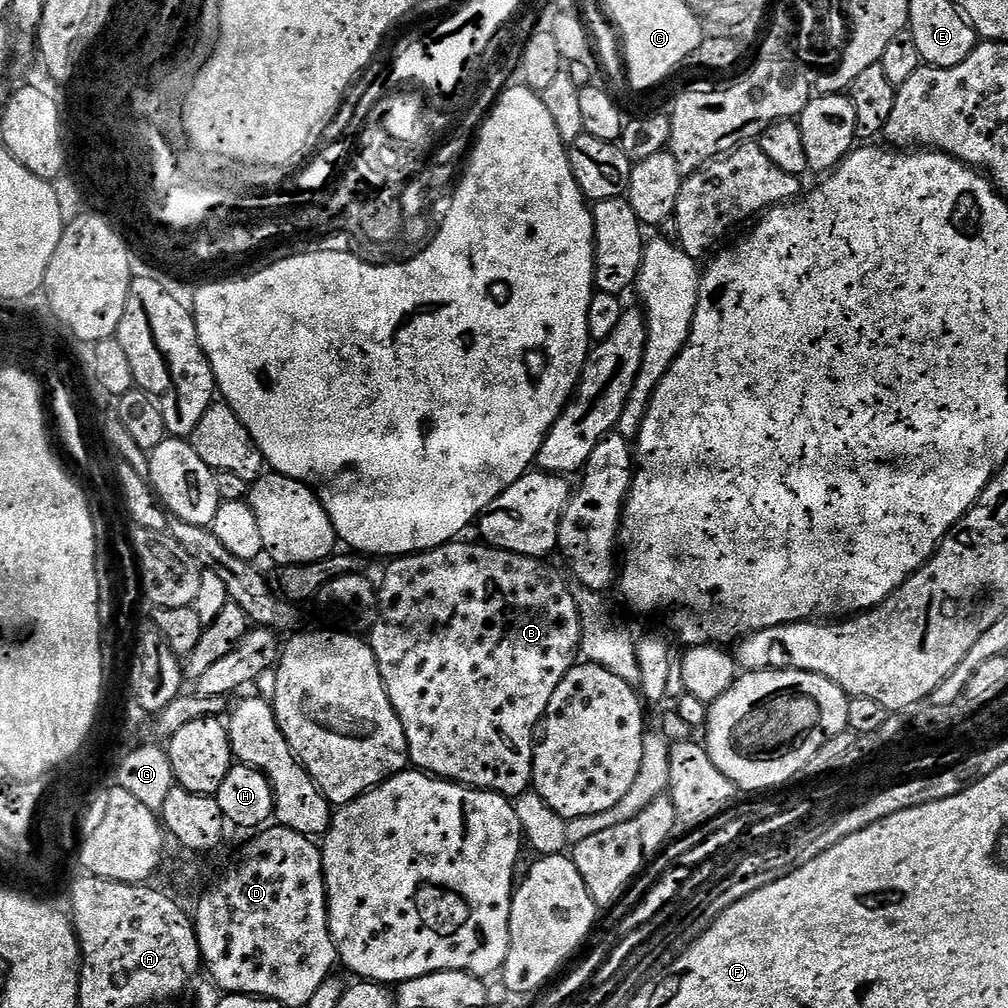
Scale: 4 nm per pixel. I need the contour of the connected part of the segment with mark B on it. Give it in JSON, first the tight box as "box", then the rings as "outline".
{"box":[370,542,580,798],"outline":[[[453,542],[443,544],[441,548],[431,548],[429,552],[417,552],[411,556],[401,556],[393,559],[392,564],[388,568],[388,573],[384,576],[384,585],[378,588],[378,611],[374,617],[374,623],[371,625],[370,643],[376,661],[380,667],[380,673],[384,679],[384,685],[388,691],[390,702],[394,706],[394,710],[398,714],[398,718],[404,727],[404,733],[408,739],[408,758],[413,769],[428,773],[442,780],[452,780],[455,784],[464,784],[468,788],[480,788],[483,792],[496,792],[500,796],[509,798],[519,798],[525,792],[532,788],[532,753],[534,751],[534,736],[532,740],[532,731],[537,731],[538,725],[548,715],[548,707],[550,706],[550,698],[554,694],[554,690],[558,690],[558,682],[562,682],[562,678],[566,678],[566,674],[577,663],[578,653],[580,650],[580,624],[578,616],[578,607],[574,606],[573,596],[568,589],[568,580],[560,577],[554,569],[548,565],[543,559],[534,556],[519,556],[513,552],[507,552],[501,548],[493,548],[483,542],[475,542],[476,544],[460,544],[461,542]]]}

